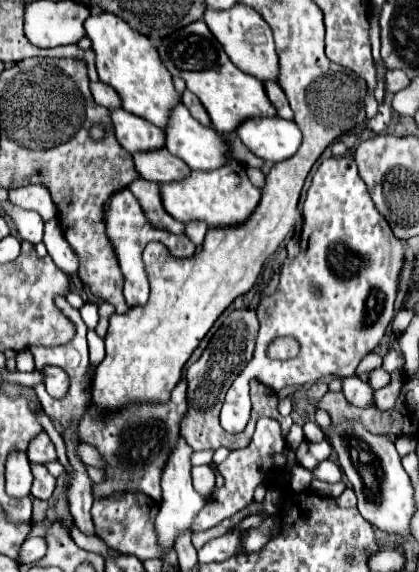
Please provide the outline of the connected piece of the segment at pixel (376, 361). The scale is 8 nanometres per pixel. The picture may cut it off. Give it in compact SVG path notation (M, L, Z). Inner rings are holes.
M368 354L362 362L360 362L360 366L356 368L356 374L362 374L362 372L370 372L370 370L374 370L374 368L380 368L382 366L382 358L380 356L376 356L376 354Z

